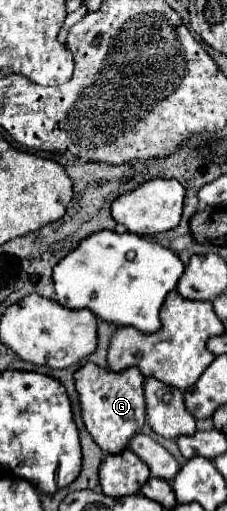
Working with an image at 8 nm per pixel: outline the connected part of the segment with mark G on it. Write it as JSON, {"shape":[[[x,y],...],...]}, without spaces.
{"shape":[[[87,362],[75,372],[75,386],[81,402],[81,416],[87,432],[97,446],[107,454],[117,454],[127,448],[133,434],[145,424],[145,400],[143,400],[143,376],[137,368],[125,368],[123,372],[105,370]]]}

